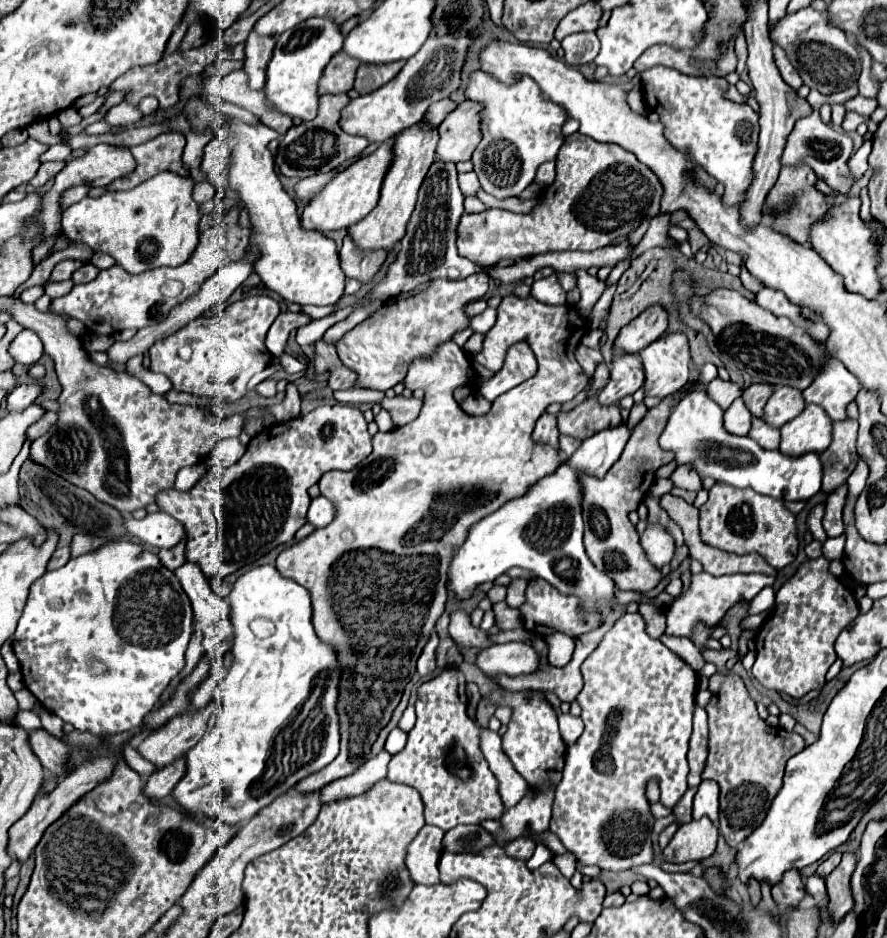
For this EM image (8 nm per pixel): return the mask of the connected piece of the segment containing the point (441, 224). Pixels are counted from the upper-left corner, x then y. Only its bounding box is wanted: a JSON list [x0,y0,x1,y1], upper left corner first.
[297,162,481,346]

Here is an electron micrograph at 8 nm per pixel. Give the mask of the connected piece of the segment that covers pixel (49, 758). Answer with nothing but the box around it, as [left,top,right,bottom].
[29,728,69,776]

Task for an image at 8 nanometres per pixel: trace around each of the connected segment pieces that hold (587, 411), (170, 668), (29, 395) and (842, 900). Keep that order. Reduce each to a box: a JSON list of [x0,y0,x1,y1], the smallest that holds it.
[[559,398,623,440],[13,538,193,734],[7,384,41,412],[825,852,857,918]]

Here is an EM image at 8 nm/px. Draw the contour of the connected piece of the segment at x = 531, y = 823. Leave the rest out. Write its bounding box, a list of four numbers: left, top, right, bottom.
[495,784,557,844]

